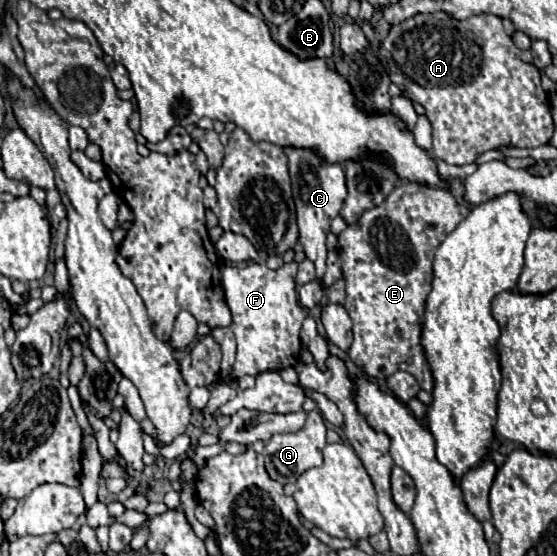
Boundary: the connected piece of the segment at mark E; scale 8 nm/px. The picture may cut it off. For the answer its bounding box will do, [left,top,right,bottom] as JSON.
[338,180,468,392]

